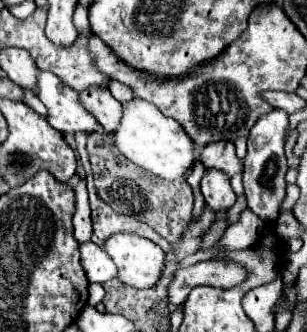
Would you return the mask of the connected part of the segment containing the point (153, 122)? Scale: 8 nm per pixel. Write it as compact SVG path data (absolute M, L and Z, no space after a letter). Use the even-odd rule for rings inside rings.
M134 99L128 105L124 105L124 117L120 121L114 139L116 139L116 147L128 161L136 163L144 171L164 181L186 177L192 165L196 163L196 145L180 127L180 123L162 115L156 105L142 99Z

